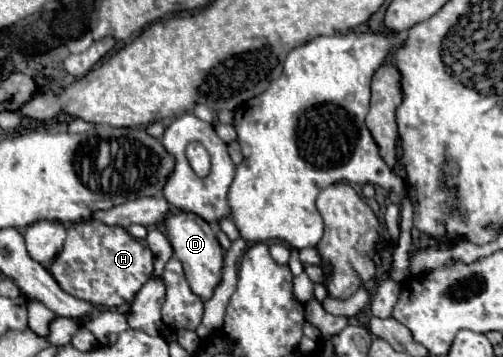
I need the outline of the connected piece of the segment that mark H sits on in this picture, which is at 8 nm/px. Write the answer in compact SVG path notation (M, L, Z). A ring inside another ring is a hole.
M88 219L78 221L68 229L64 249L52 265L56 283L70 295L86 299L94 305L120 307L130 303L140 287L152 277L152 261L152 251L138 243L124 227L108 227L98 219Z

